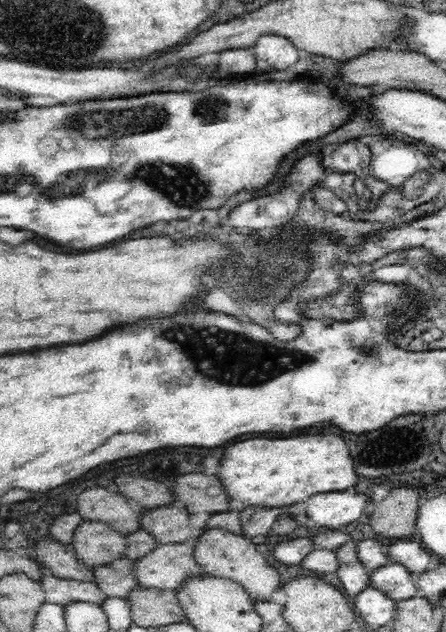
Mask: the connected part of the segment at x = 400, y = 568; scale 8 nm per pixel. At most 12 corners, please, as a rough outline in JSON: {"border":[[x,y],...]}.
{"border":[[391,562],[372,575],[394,600],[419,596],[420,575]]}

